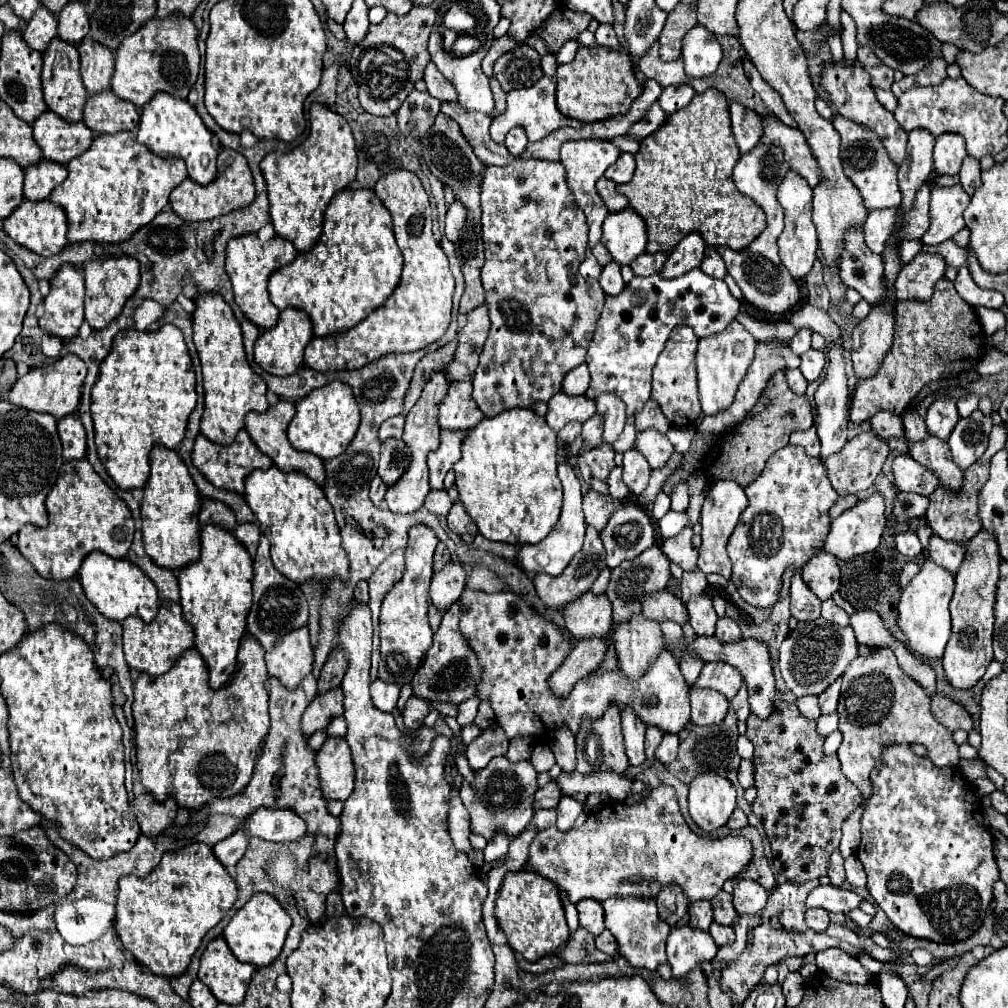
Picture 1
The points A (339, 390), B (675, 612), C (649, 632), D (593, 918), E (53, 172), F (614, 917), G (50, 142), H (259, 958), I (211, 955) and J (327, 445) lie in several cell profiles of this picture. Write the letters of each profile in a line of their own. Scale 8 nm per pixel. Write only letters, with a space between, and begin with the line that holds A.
A J
B
C
D
E
F
G
H
I

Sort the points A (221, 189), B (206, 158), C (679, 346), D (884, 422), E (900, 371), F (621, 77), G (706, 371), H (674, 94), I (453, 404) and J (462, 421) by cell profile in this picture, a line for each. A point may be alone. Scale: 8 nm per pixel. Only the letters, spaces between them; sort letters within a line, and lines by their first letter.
A
B
C
D
E
F
G
H
I J

